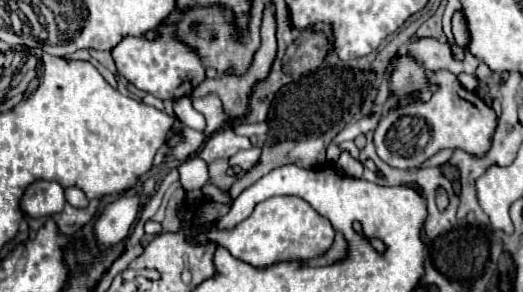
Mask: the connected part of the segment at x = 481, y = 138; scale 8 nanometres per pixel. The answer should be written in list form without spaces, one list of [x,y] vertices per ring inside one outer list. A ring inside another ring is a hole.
[[[447,70],[433,72],[429,76],[429,84],[437,84],[437,90],[431,94],[427,102],[393,106],[381,116],[375,128],[377,154],[383,162],[387,162],[393,168],[417,168],[443,148],[461,148],[471,155],[481,157],[491,146],[493,132],[497,128],[495,110],[487,106],[475,92],[465,90],[457,76]],[[405,116],[411,118],[409,126],[401,126]]]

